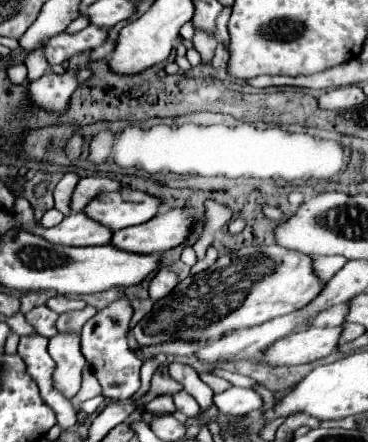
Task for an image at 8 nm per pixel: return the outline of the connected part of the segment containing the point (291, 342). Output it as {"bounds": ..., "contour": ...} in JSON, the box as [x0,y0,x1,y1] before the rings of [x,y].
{"bounds":[259,326,341,366],"contour":[[[341,326],[301,328],[291,336],[279,338],[275,344],[271,344],[269,350],[259,356],[259,360],[269,366],[293,366],[325,358],[339,348],[341,332]]]}

